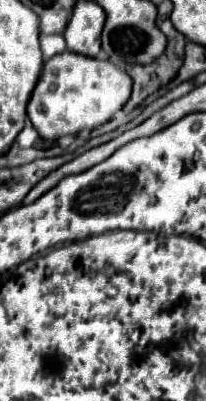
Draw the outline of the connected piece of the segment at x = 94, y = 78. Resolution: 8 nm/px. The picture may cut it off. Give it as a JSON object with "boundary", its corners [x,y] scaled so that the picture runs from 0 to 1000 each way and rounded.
{"boundary":[[[301,130],[214,155],[184,214],[136,254],[136,294],[184,324],[194,344],[272,349],[388,324],[456,324],[515,309],[631,244],[631,190],[553,165],[466,145]]]}

